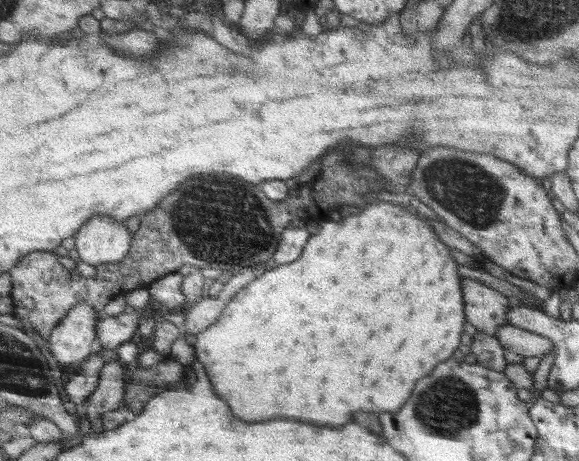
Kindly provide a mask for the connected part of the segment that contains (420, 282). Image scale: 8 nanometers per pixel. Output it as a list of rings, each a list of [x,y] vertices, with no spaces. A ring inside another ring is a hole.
[[[383,200],[373,201],[370,204],[368,203],[366,207],[362,208],[360,213],[344,218],[340,222],[334,222],[329,219],[324,221],[320,226],[319,233],[308,239],[308,242],[302,249],[302,254],[294,262],[282,264],[280,266],[269,265],[265,267],[256,280],[253,280],[250,284],[241,288],[233,298],[230,299],[230,302],[226,304],[227,307],[224,308],[218,320],[216,320],[212,326],[196,335],[196,343],[193,346],[195,349],[195,358],[204,367],[208,375],[208,380],[212,382],[214,392],[218,394],[224,402],[230,402],[230,410],[234,410],[234,416],[236,416],[236,418],[242,418],[242,420],[246,420],[246,422],[254,422],[254,420],[256,420],[256,422],[262,422],[262,420],[272,420],[272,418],[294,418],[294,420],[300,420],[300,422],[302,422],[302,420],[306,420],[306,418],[310,418],[310,416],[320,418],[320,420],[324,420],[324,416],[328,416],[330,422],[322,422],[322,426],[344,426],[344,424],[348,424],[348,422],[352,420],[352,412],[358,412],[358,410],[362,410],[362,412],[396,412],[396,410],[410,398],[410,392],[412,392],[416,380],[428,376],[428,374],[434,370],[436,364],[440,364],[440,362],[444,362],[444,360],[448,360],[448,358],[452,356],[452,352],[460,346],[460,334],[464,332],[464,322],[466,322],[466,320],[464,320],[464,291],[461,289],[462,277],[458,275],[457,271],[460,264],[456,263],[456,260],[451,257],[450,250],[452,248],[449,248],[447,244],[442,244],[440,240],[436,240],[437,236],[434,236],[434,234],[437,234],[436,230],[430,228],[426,222],[422,222],[414,212],[408,212],[406,207],[394,206],[394,204]],[[284,398],[286,398],[286,414],[288,414],[288,412],[290,412],[290,414],[310,414],[310,412],[312,412],[312,414],[310,414],[310,416],[284,416]]]

